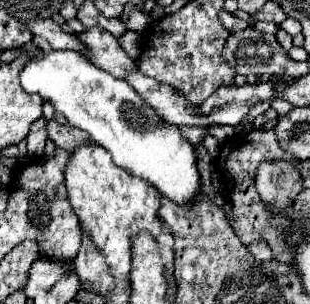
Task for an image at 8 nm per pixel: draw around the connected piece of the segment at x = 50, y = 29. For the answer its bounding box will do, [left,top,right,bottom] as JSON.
[27,18,87,54]

